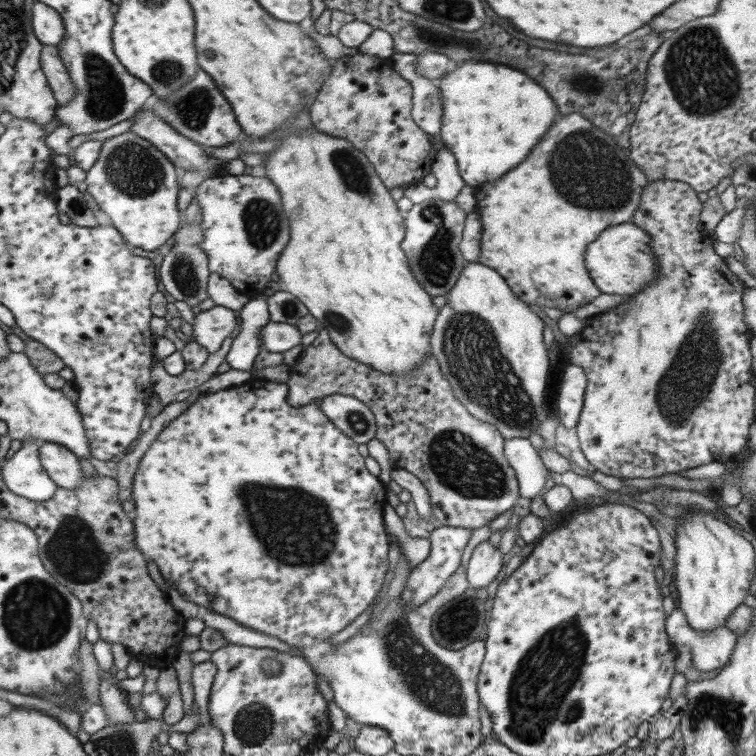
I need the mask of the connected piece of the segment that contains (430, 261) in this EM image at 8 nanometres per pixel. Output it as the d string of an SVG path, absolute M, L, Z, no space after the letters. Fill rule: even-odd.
M432 199L415 204L406 214L406 236L401 247L410 261L410 269L416 281L422 285L427 294L435 296L448 295L452 291L458 276L462 274L468 261L460 251L460 240L466 222L464 210L455 200Z

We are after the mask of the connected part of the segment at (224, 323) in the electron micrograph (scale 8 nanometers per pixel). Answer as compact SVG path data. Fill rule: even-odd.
M216 305L211 310L199 313L194 320L194 341L208 350L217 352L226 338L229 338L238 322L237 314L224 306Z

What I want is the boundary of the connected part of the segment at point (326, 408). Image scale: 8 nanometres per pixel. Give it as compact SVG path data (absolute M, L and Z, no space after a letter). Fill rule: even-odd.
M330 394L317 403L328 420L356 444L365 445L375 438L375 416L366 403L347 394Z

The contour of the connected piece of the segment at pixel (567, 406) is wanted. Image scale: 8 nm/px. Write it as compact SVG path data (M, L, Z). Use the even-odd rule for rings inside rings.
M568 366L559 388L557 418L567 429L575 428L579 422L588 386L586 373L580 366Z

